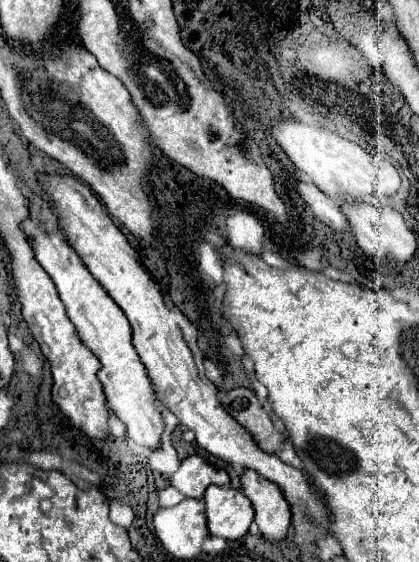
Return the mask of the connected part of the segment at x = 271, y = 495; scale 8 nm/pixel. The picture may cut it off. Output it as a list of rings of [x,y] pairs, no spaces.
[[[244,469],[242,473],[242,491],[252,501],[262,535],[268,541],[280,541],[288,533],[290,525],[290,503],[286,501],[284,493],[276,483],[270,483],[260,473],[252,469]]]

